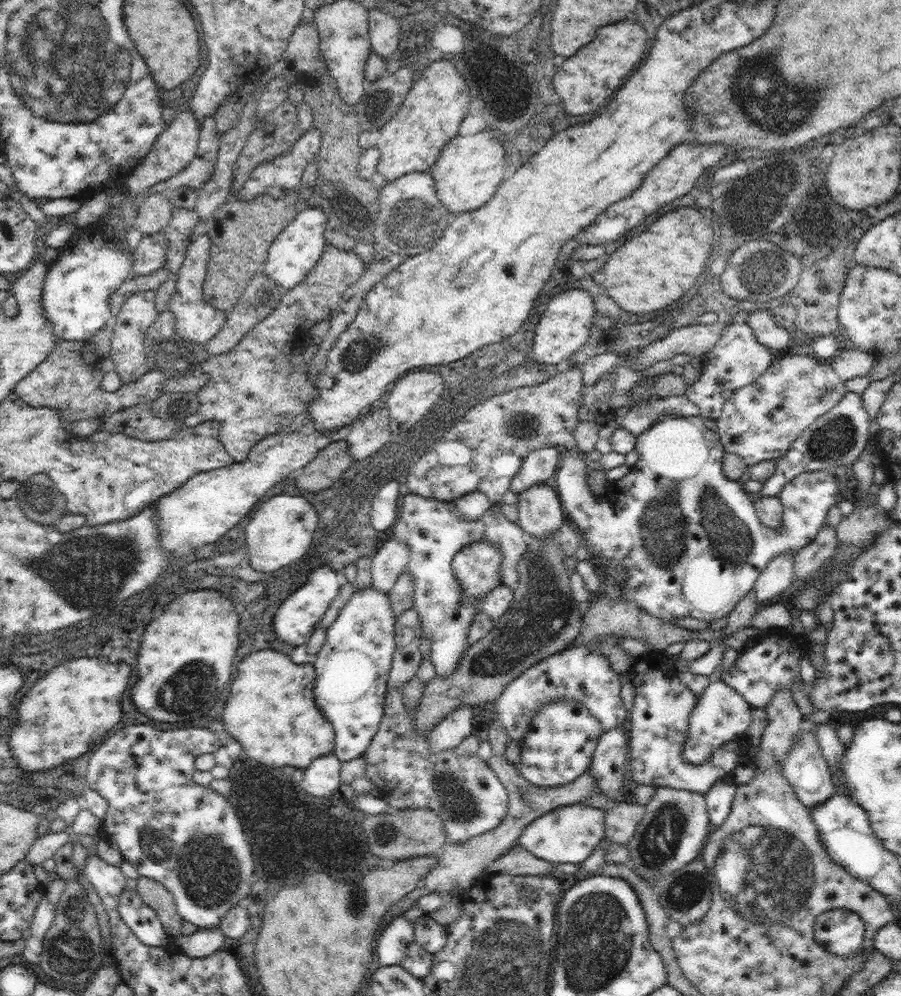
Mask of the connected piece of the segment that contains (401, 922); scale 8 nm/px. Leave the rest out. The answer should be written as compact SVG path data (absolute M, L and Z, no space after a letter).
M403 915L394 917L394 920L382 932L376 954L378 962L384 967L401 964L408 952L408 945L415 940L415 930Z

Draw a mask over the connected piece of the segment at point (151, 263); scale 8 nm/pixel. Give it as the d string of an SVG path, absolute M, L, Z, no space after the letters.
M164 231L158 232L154 235L144 236L139 242L137 248L132 250L132 274L147 275L162 269L166 264L167 239L168 238L166 238L166 232Z

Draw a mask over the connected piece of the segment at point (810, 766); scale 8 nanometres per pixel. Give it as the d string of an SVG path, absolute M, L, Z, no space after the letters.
M803 729L796 737L790 753L780 763L781 772L784 773L790 786L796 791L800 802L803 802L804 806L809 809L825 802L835 793L835 785L833 784L833 776L828 761L824 759L824 754L818 745L817 737L810 732L810 729Z

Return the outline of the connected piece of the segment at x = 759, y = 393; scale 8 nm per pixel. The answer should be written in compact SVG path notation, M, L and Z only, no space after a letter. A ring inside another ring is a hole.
M792 355L774 360L760 378L739 388L724 403L716 419L720 442L750 467L764 460L777 460L807 426L842 400L847 393L843 382L831 361Z

